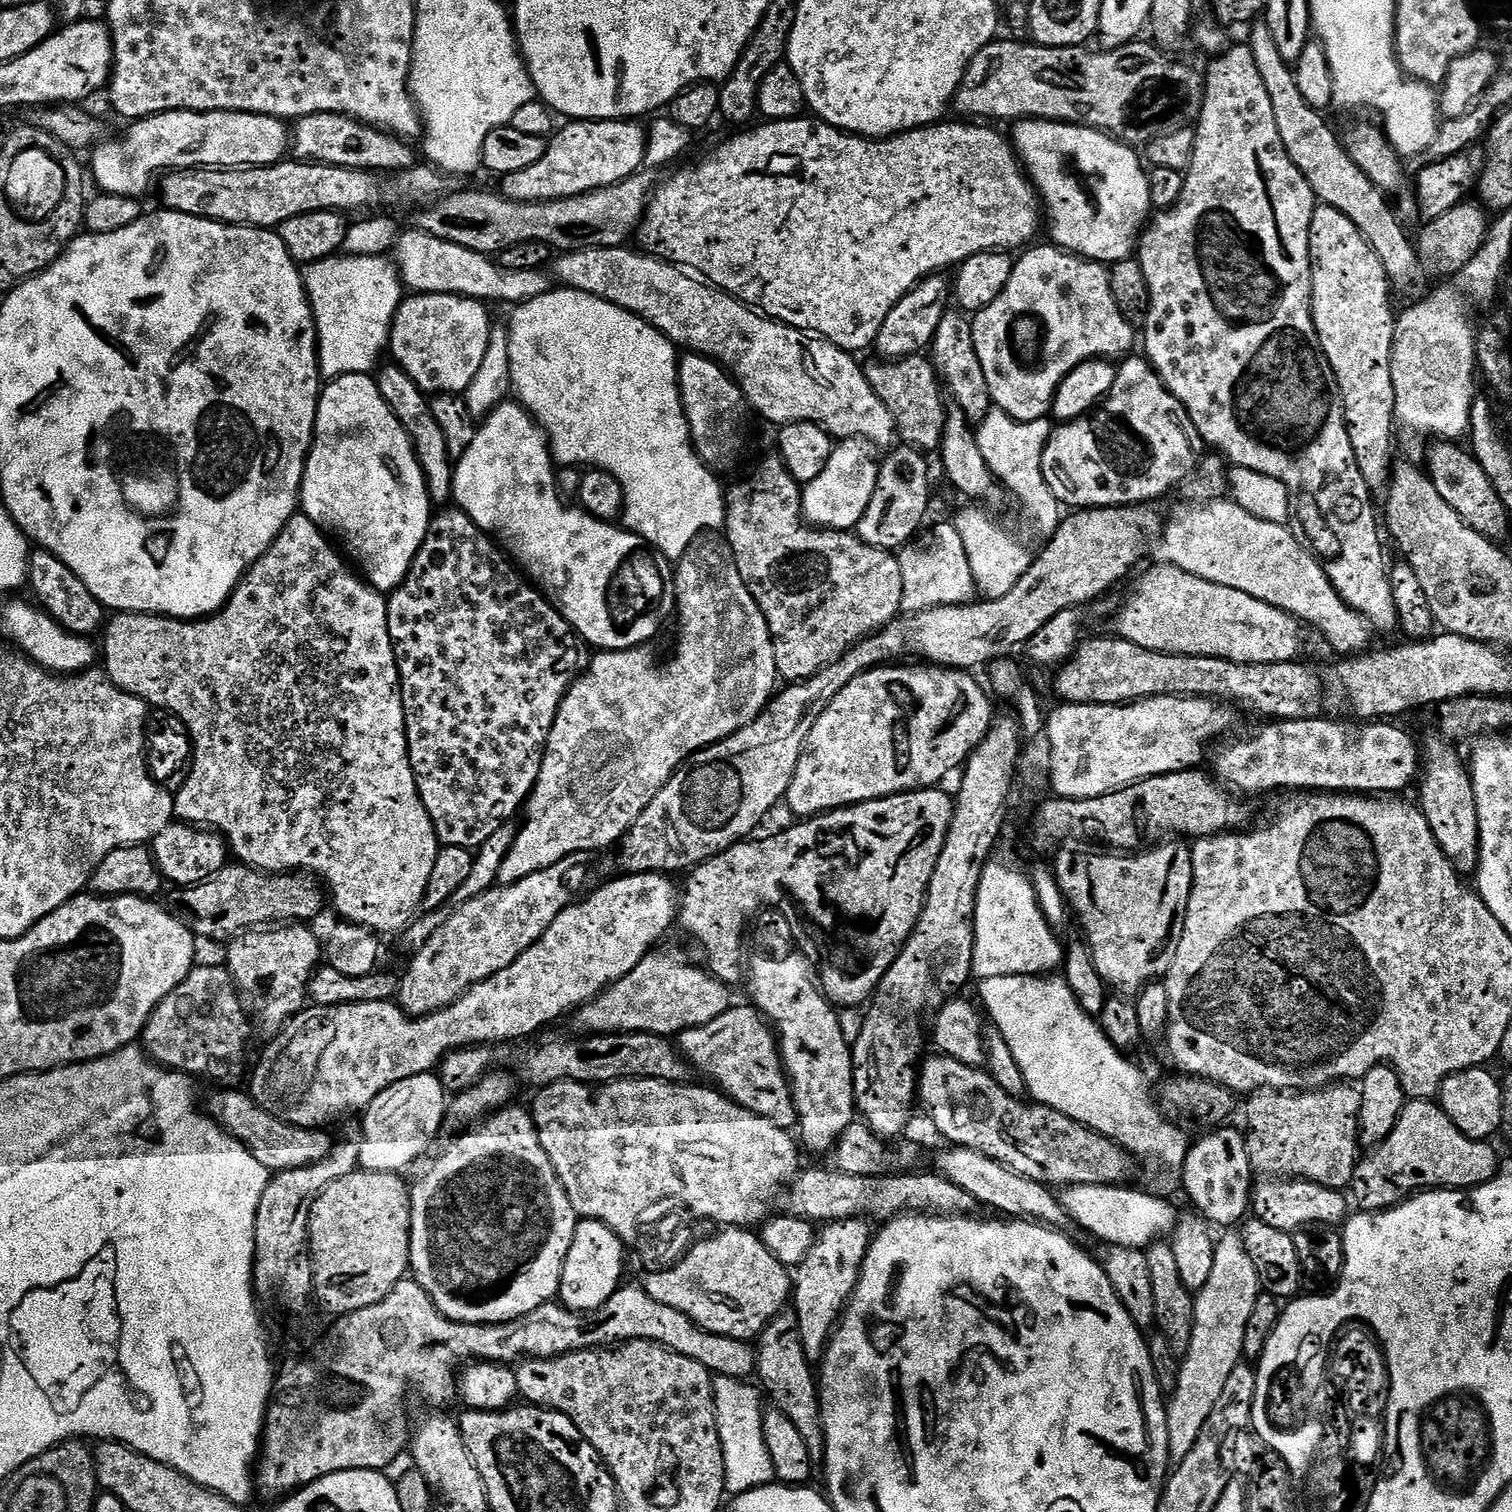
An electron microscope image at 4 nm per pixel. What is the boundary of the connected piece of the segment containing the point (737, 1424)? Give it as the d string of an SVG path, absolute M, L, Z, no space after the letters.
M716 1376L712 1382L718 1434L724 1455L724 1487L732 1494L749 1492L776 1480L774 1466L770 1462L770 1454L764 1441L765 1409L760 1408L762 1392L755 1383L753 1384L730 1380L727 1376Z

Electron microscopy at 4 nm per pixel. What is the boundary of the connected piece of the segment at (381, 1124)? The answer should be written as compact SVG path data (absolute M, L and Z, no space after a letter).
M423 1072L414 1078L402 1078L402 1082L394 1082L374 1102L370 1102L368 1107L363 1109L364 1116L364 1137L358 1140L360 1146L359 1167L366 1172L398 1172L403 1173L404 1168L408 1168L428 1147L432 1144L432 1139L440 1132L440 1127L446 1120L446 1093L444 1084L439 1075L432 1072Z

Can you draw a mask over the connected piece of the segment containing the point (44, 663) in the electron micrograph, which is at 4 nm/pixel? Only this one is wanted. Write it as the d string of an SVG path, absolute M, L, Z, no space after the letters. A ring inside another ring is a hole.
M16 600L4 608L4 632L13 645L19 646L26 653L33 664L48 669L53 674L75 674L91 669L97 663L98 648L91 643L91 639L76 636L57 624L47 612L39 607L27 604L24 600ZM16 643L16 644L15 644ZM24 648L25 649L24 649Z

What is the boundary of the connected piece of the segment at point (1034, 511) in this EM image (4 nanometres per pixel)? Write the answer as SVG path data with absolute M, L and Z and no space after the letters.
M993 410L986 419L979 421L976 441L982 450L982 458L990 466L993 476L1009 493L1020 499L1024 512L1036 523L1036 528L1043 534L1056 531L1062 519L1062 505L1050 490L1046 478L1042 474L1042 454L1052 435L1053 425L1043 420L1015 420L1013 416Z

